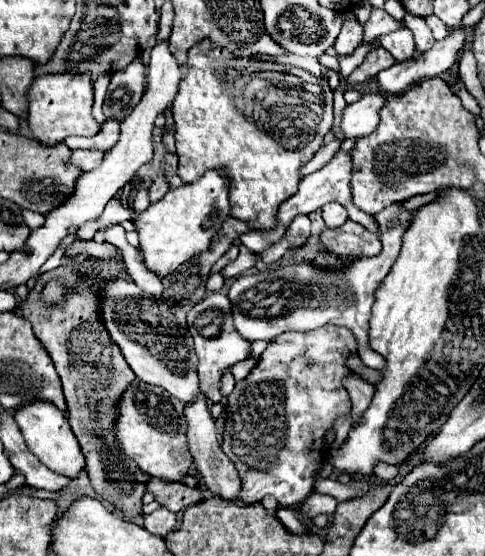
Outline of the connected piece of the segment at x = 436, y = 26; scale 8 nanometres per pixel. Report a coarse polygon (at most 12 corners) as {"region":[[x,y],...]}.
{"region":[[428,16],[436,41],[443,40],[448,34],[448,26],[438,16]]}

